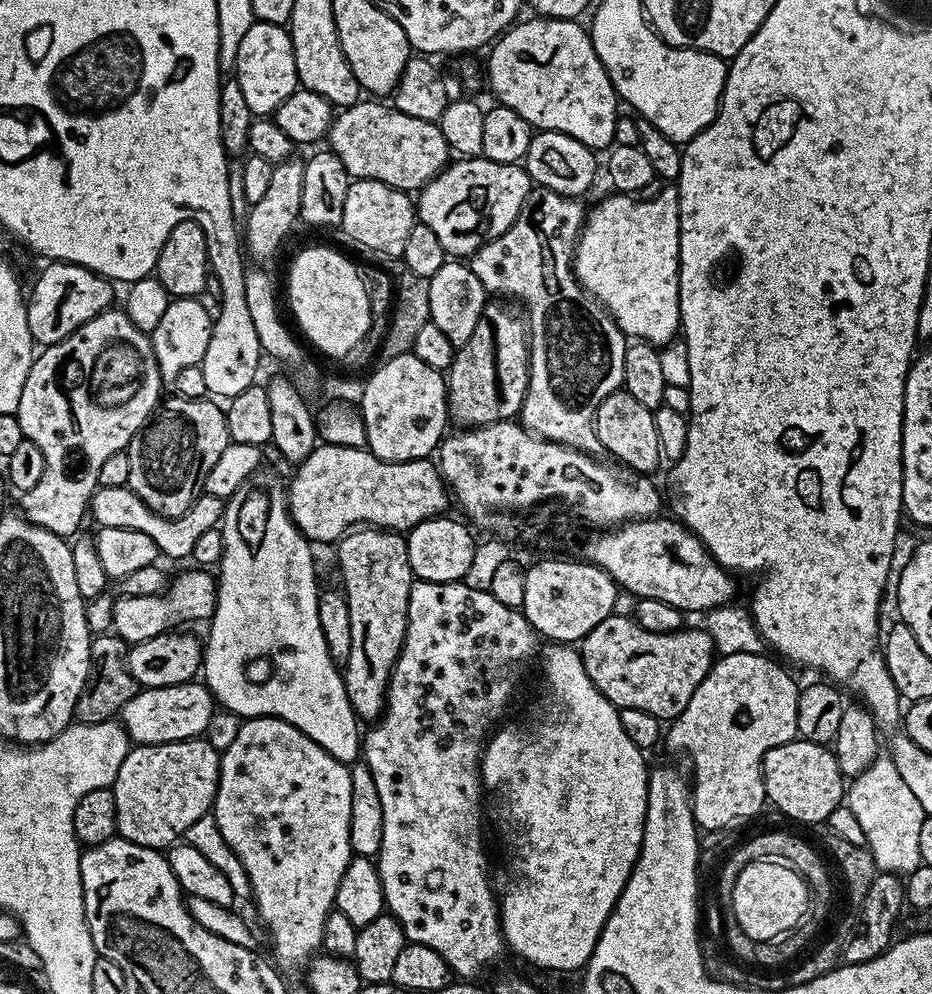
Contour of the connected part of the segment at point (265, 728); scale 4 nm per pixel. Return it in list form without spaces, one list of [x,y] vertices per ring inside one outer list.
[[[254,716],[243,721],[244,724],[232,736],[228,749],[223,749],[220,758],[220,781],[216,791],[214,815],[218,822],[218,830],[222,830],[222,838],[234,850],[234,854],[242,862],[252,887],[251,899],[256,900],[256,912],[262,923],[268,927],[272,935],[272,948],[276,956],[288,968],[307,965],[313,956],[322,948],[322,934],[326,926],[326,918],[333,912],[338,894],[338,886],[342,882],[342,874],[346,874],[346,866],[352,861],[353,851],[350,842],[350,794],[352,793],[352,774],[349,765],[338,762],[318,742],[314,742],[302,730],[290,726],[290,722],[280,720],[276,716]]]

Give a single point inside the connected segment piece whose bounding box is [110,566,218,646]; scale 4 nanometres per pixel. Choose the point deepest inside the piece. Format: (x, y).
(191, 595)

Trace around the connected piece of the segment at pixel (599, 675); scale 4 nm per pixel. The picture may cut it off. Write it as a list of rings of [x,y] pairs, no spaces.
[[[615,615],[598,622],[598,626],[579,641],[578,651],[586,666],[586,674],[590,674],[590,682],[598,686],[610,703],[619,709],[646,710],[646,714],[654,714],[661,722],[671,722],[682,714],[682,710],[686,710],[686,702],[690,702],[694,690],[698,690],[702,678],[706,678],[714,663],[711,634],[703,627],[685,626],[674,632],[651,632],[635,619]]]

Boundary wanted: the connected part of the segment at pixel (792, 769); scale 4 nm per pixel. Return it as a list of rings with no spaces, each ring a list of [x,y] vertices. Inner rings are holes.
[[[799,738],[774,746],[764,755],[764,795],[784,816],[811,826],[827,821],[846,796],[846,778],[840,772],[836,753],[831,747]]]

